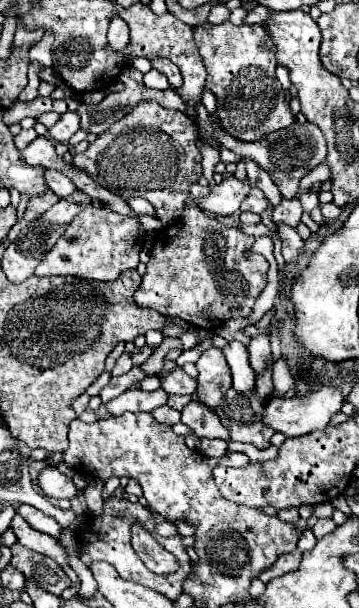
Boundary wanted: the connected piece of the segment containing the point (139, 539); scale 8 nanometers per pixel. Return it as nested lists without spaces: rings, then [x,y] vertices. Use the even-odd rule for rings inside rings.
[[[140,523],[132,525],[132,547],[144,561],[144,565],[158,573],[158,575],[168,575],[178,571],[178,561],[172,553],[168,553],[154,537],[148,533]]]

